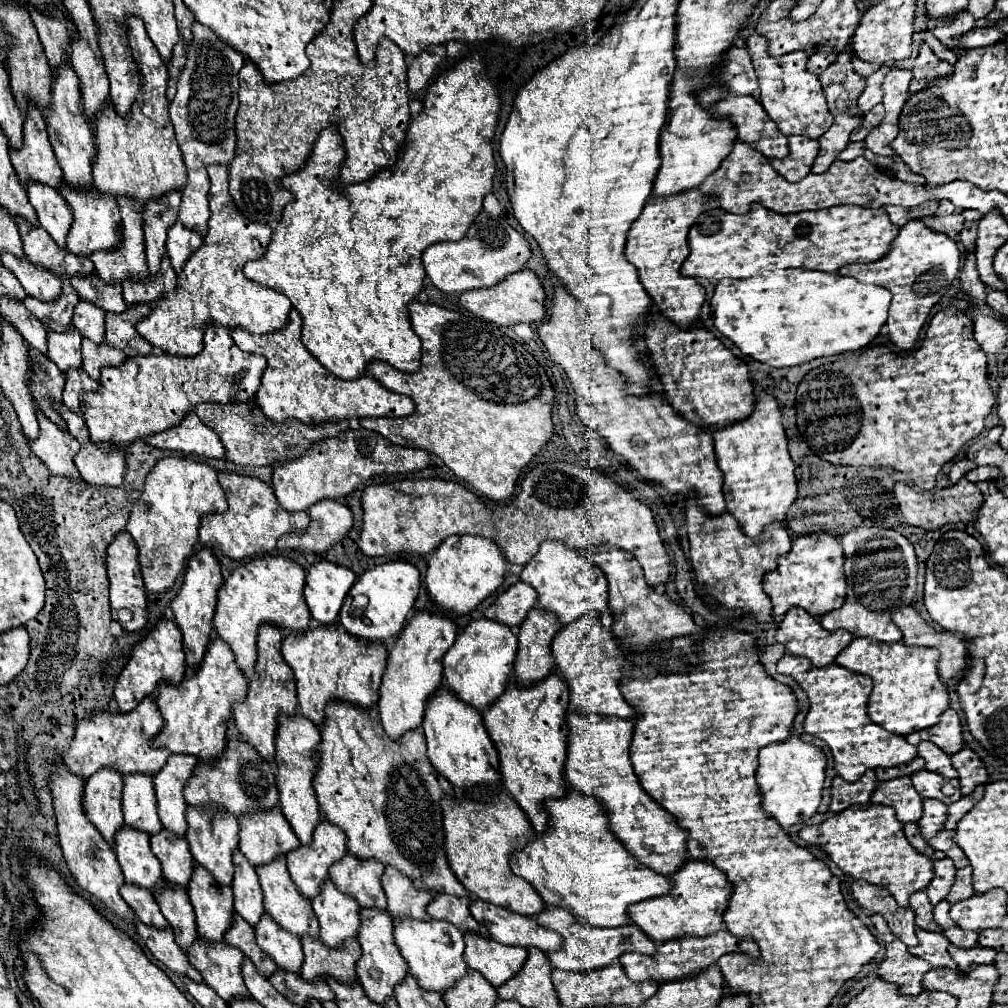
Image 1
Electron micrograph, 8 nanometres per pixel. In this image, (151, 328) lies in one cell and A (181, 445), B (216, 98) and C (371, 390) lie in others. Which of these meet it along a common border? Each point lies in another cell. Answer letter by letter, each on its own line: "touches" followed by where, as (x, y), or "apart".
A: apart
B: touches (208, 193)
C: touches (264, 333)

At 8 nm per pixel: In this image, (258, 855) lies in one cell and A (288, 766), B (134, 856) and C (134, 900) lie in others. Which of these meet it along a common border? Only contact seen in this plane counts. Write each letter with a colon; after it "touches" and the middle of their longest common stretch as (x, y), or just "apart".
A: touches (290, 825)
B: apart
C: apart

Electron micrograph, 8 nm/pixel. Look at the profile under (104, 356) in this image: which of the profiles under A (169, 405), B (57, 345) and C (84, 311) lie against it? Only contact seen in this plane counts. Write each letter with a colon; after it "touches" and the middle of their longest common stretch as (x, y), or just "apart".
A: touches (110, 366)
B: touches (81, 353)
C: touches (92, 341)

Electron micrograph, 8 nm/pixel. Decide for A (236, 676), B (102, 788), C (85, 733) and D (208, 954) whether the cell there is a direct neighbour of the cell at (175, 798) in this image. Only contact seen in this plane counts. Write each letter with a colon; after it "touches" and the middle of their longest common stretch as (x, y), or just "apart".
A: touches (187, 754)
B: apart
C: touches (162, 767)
D: apart

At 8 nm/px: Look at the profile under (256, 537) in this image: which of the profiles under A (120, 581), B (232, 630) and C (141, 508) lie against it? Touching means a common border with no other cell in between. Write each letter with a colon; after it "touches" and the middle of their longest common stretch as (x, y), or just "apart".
A: apart
B: touches (257, 556)
C: touches (215, 513)

